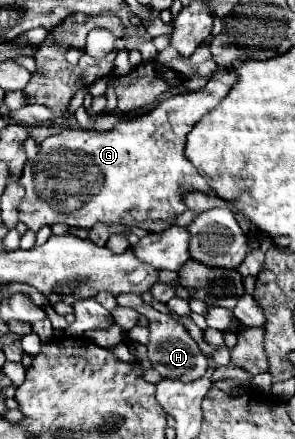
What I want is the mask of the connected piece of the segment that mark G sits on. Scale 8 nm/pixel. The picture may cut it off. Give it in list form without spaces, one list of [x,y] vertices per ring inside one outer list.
[[[217,70],[205,88],[197,90],[197,92],[183,92],[183,94],[177,94],[177,96],[171,96],[163,102],[159,102],[153,110],[141,114],[141,116],[127,116],[127,118],[121,118],[121,122],[113,128],[113,130],[107,130],[107,132],[97,132],[97,130],[63,130],[55,136],[49,136],[45,138],[41,144],[39,144],[39,152],[33,160],[27,160],[25,162],[25,168],[23,168],[23,174],[21,174],[21,186],[25,188],[25,196],[19,204],[19,220],[27,224],[29,230],[37,232],[41,226],[49,224],[57,224],[57,222],[63,222],[67,226],[81,226],[81,228],[93,228],[97,222],[101,224],[133,224],[145,232],[163,232],[165,228],[173,226],[175,218],[187,210],[185,206],[185,196],[189,192],[195,192],[195,188],[185,188],[183,182],[193,174],[193,164],[189,162],[189,158],[185,156],[185,136],[187,136],[187,130],[191,130],[191,126],[203,116],[203,114],[209,114],[209,110],[215,108],[215,104],[219,104],[223,98],[225,98],[225,92],[229,92],[233,80],[221,80],[221,70]]]

